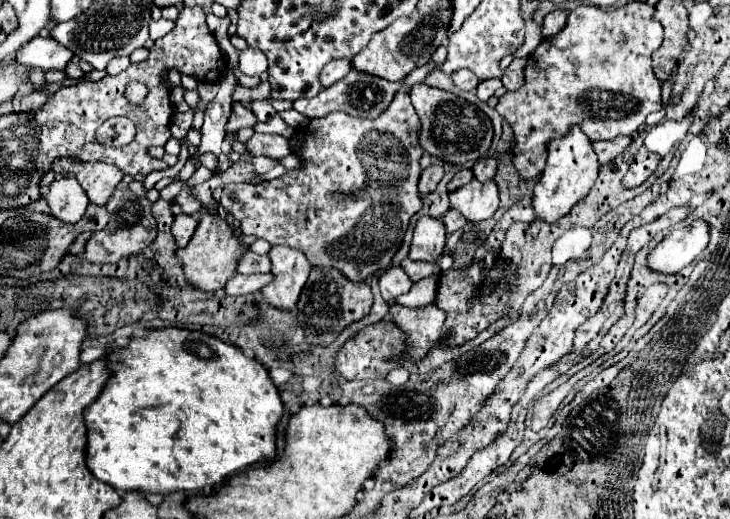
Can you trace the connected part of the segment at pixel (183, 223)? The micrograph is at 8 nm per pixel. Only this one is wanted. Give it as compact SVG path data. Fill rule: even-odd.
M180 213L180 215L174 217L174 221L172 221L172 235L174 235L178 247L188 245L190 237L192 237L194 231L196 231L196 225L198 225L198 221L196 221L194 215L184 215L184 213Z

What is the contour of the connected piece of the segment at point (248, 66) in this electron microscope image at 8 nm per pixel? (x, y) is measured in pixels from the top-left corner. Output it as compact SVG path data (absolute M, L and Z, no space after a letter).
M246 47L244 51L240 51L240 71L246 75L254 75L260 77L268 67L266 55L262 51L256 51L252 47Z

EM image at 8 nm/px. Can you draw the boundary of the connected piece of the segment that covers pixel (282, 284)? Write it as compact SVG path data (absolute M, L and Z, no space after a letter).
M286 245L272 247L270 259L274 281L262 289L260 301L270 303L278 309L292 309L298 301L298 295L308 279L312 265L304 257L304 253L300 253L300 249L292 249Z

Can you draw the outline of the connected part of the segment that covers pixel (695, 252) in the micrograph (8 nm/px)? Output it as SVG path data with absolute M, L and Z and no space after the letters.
M704 221L672 229L646 257L648 267L660 275L680 273L686 265L696 261L710 239L710 227Z

